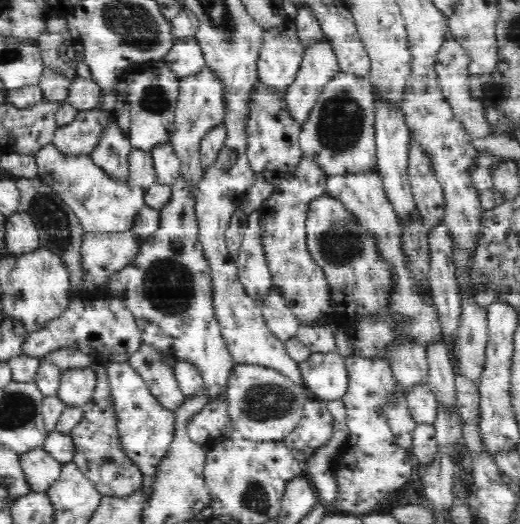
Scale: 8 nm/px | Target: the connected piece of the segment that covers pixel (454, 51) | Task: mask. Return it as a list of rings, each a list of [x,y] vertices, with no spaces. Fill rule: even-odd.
[[[449,36],[447,44],[435,57],[435,75],[443,98],[452,106],[456,119],[466,126],[472,137],[481,137],[492,132],[484,123],[484,105],[470,98],[467,87],[466,67],[468,57],[458,43]]]

